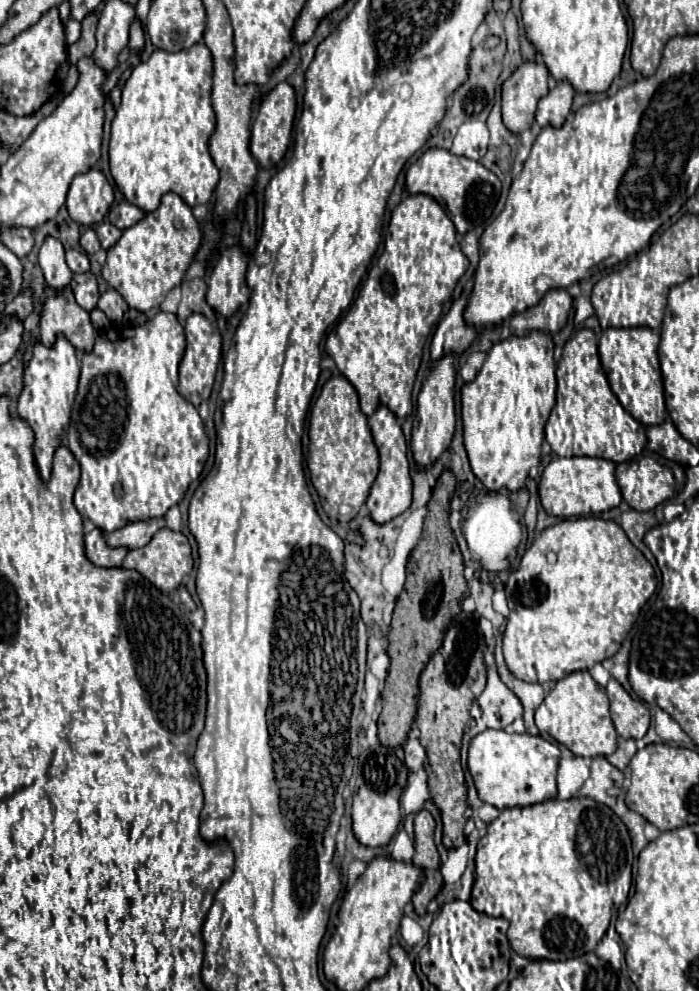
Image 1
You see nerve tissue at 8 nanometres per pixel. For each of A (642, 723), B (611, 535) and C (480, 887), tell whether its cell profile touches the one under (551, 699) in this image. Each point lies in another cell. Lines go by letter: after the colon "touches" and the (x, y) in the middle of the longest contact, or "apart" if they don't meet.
A: touches (610, 714)
B: touches (572, 672)
C: touches (583, 756)

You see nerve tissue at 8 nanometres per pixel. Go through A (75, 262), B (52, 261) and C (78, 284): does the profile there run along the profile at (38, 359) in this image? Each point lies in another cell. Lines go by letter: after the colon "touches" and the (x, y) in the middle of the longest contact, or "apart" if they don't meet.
A: apart
B: apart
C: apart

